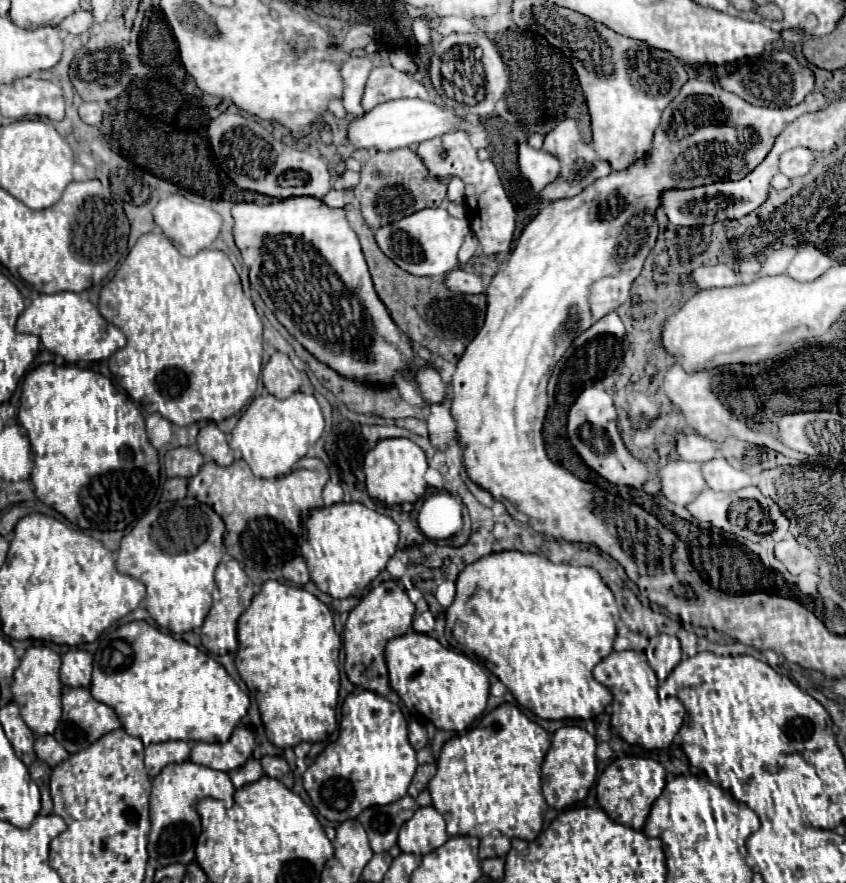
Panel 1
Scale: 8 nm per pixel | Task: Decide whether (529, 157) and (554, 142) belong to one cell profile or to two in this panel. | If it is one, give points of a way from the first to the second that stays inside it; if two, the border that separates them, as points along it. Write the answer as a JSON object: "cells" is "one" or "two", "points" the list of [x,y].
{"cells":"two","points":[[538,195],[559,177],[561,171],[561,163],[558,156],[542,149]]}

